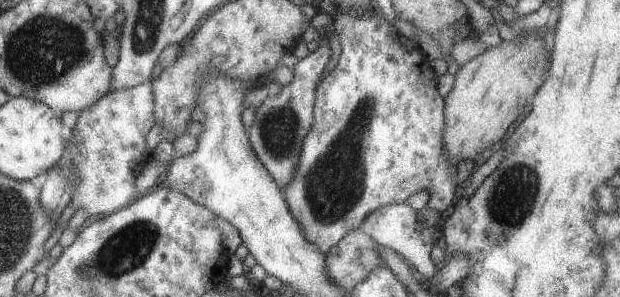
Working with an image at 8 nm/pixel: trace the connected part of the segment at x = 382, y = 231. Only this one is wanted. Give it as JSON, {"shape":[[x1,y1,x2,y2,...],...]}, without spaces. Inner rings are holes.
{"shape":[[393,203,374,210,358,226,366,235,369,235,375,244,382,244,391,248,403,257,403,260,411,267,415,268,422,278,427,281,437,272,435,265,431,263,429,251,434,246,436,228,418,219,417,212,407,203]]}

